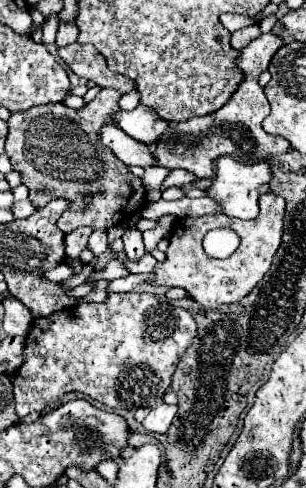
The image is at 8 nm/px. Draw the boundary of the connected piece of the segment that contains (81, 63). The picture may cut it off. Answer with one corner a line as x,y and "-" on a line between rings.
67,44
63,48
57,48
57,54
61,60
81,78
95,82
101,88
115,88
121,94
131,92
135,88
131,78
125,78
121,74
115,74
107,68
105,58
89,44

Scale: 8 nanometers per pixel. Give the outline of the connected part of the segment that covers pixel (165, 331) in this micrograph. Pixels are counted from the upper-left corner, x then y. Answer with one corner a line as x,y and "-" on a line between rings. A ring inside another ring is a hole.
109,294
105,298
105,302
101,304
87,304
87,302
81,302
69,310
61,310
61,312
55,312
47,318
39,318
33,322
29,334
27,334
27,342
25,342
25,362
23,366
17,370
17,378
13,380
13,394
15,394
15,414
17,414
17,420
25,420
29,414
33,412
41,412
45,406
49,406
49,402
57,402
63,394
67,392
81,392
81,394
87,394
91,396
93,400
109,406
109,408
129,408
129,410
135,410
135,408
151,408
155,406
157,402
163,400
163,394
165,390
169,388
169,382
171,382
171,376
173,376
173,370
181,358
181,354
189,348
189,342
193,342
193,338
197,336
197,326
191,318
189,312
181,310
181,308
173,308
169,302
165,300
157,300
153,294

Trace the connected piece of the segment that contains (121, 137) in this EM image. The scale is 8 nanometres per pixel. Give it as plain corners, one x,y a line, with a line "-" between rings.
103,124
101,126
101,142
119,158
123,164
133,164
133,166
153,166
153,154
143,142
137,142
129,138
123,130
119,130
113,124

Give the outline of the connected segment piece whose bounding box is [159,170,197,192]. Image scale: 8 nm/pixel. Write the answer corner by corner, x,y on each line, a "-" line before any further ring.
171,170
159,190
163,192
163,190
167,190
167,188
171,188
171,186
185,186
185,184
195,182
195,180
197,180
197,178
193,178
193,174
185,172
185,170

